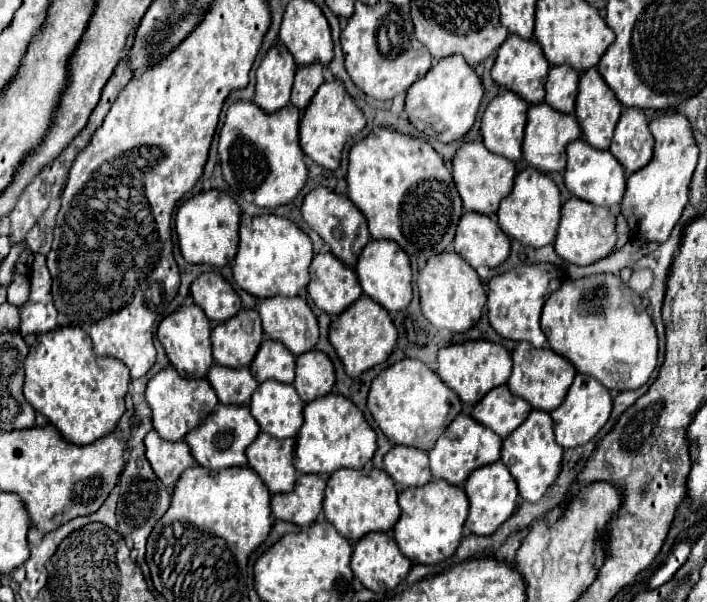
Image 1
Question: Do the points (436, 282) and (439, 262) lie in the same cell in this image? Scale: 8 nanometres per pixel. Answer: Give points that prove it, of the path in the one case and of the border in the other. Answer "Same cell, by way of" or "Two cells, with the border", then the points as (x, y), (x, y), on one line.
Same cell, by way of (440, 272)

